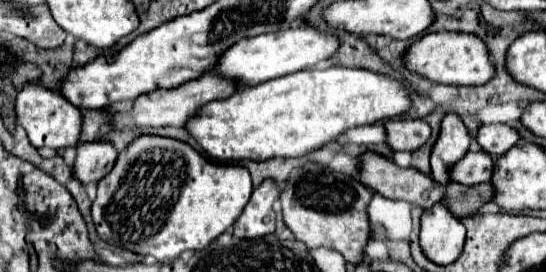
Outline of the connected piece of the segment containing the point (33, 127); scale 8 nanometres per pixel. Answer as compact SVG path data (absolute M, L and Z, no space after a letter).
M28 82L18 98L16 98L16 120L18 124L26 130L32 146L42 148L68 148L68 146L76 146L80 140L80 132L82 132L82 112L78 106L72 106L60 92L50 90L38 82Z

